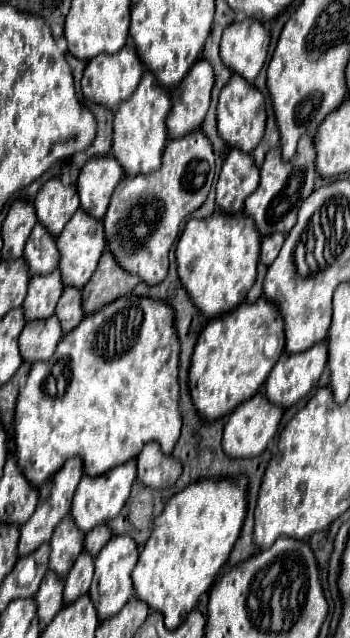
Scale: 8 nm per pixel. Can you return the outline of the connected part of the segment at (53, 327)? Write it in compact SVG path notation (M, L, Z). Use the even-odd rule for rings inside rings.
M56 317L44 321L28 321L20 333L20 353L28 363L48 361L62 337L62 329Z

